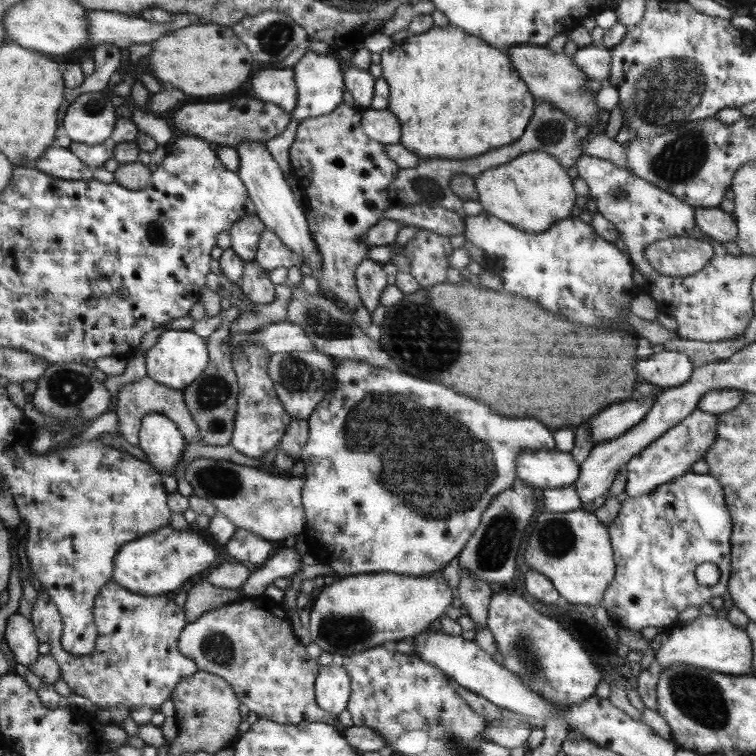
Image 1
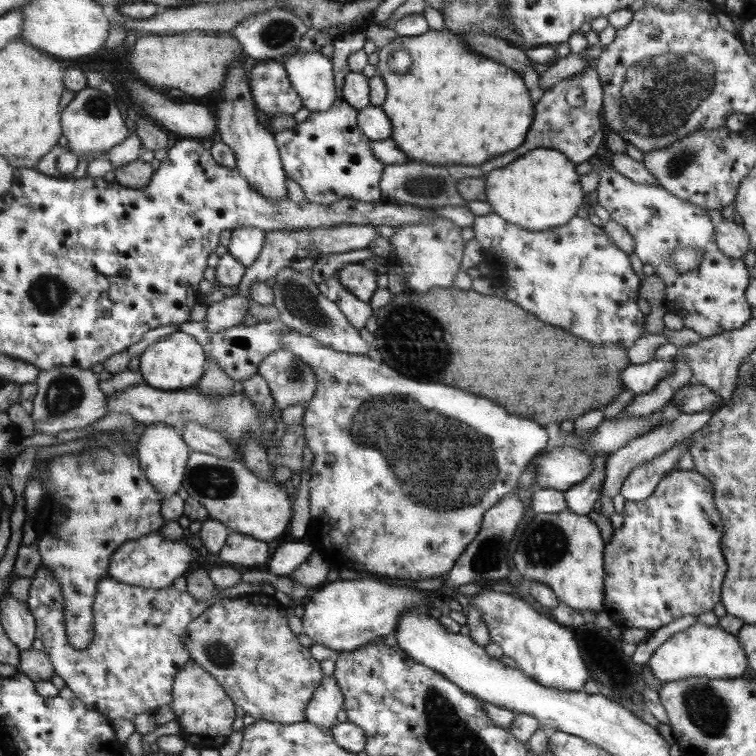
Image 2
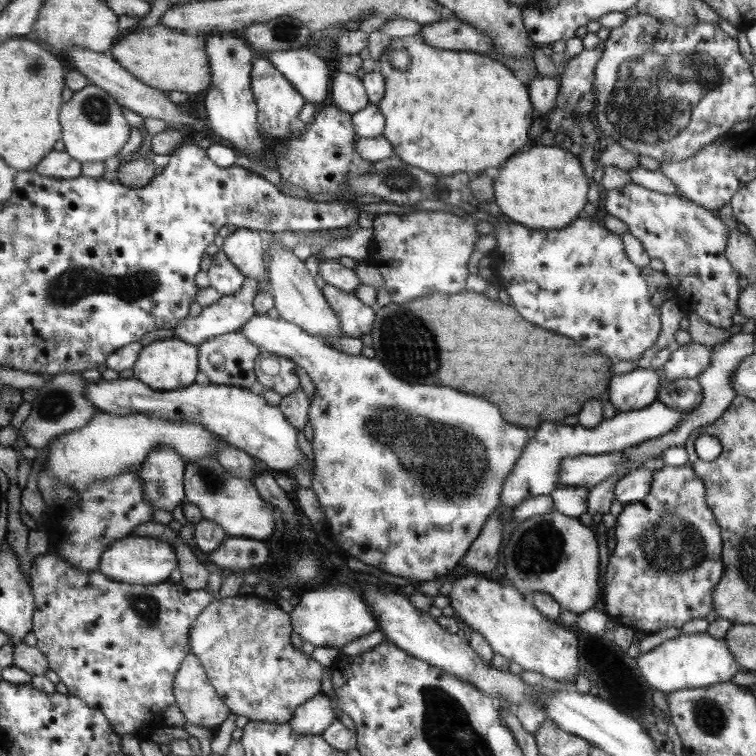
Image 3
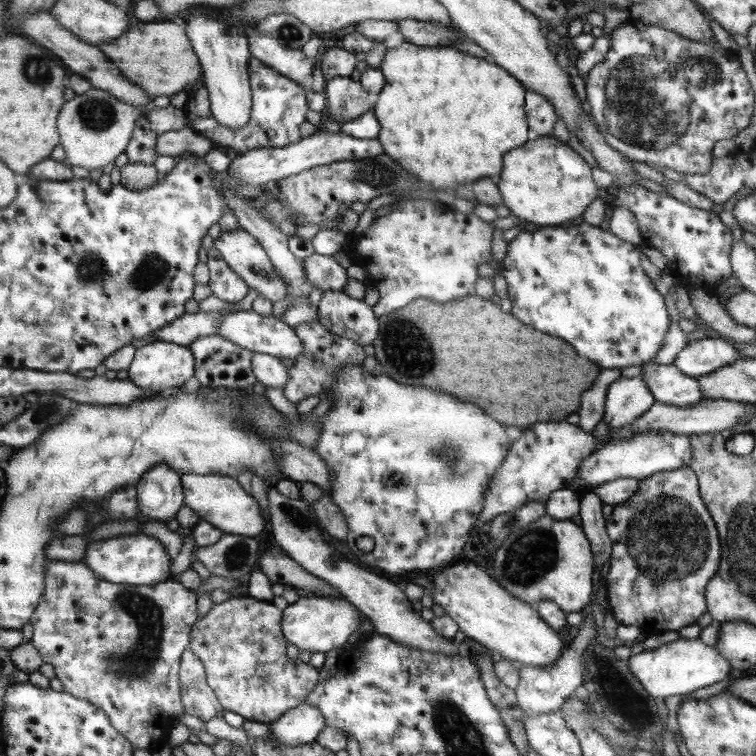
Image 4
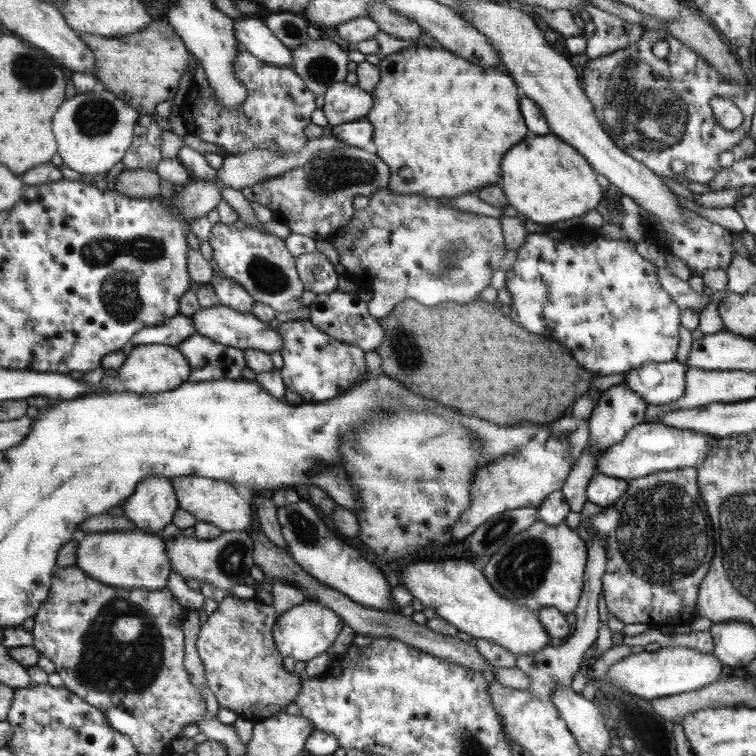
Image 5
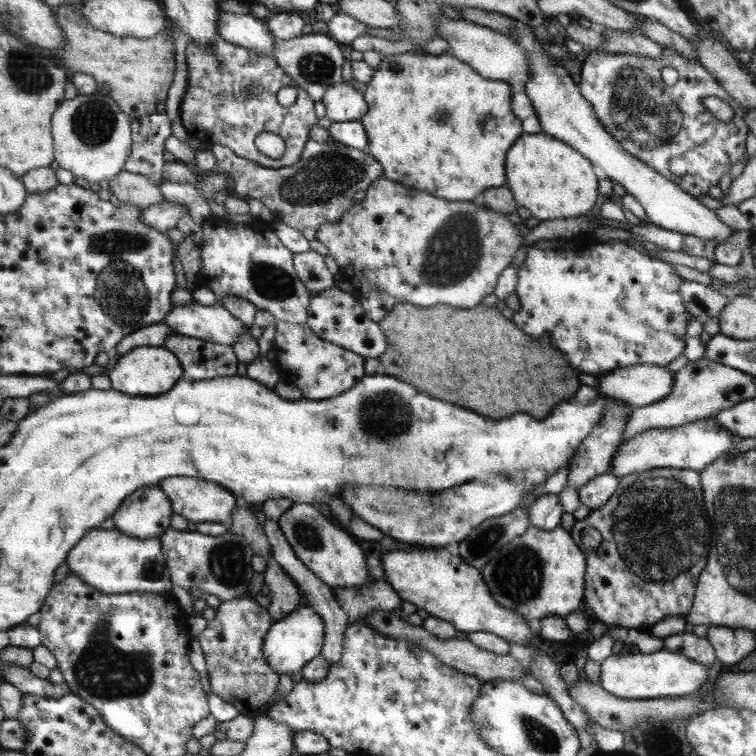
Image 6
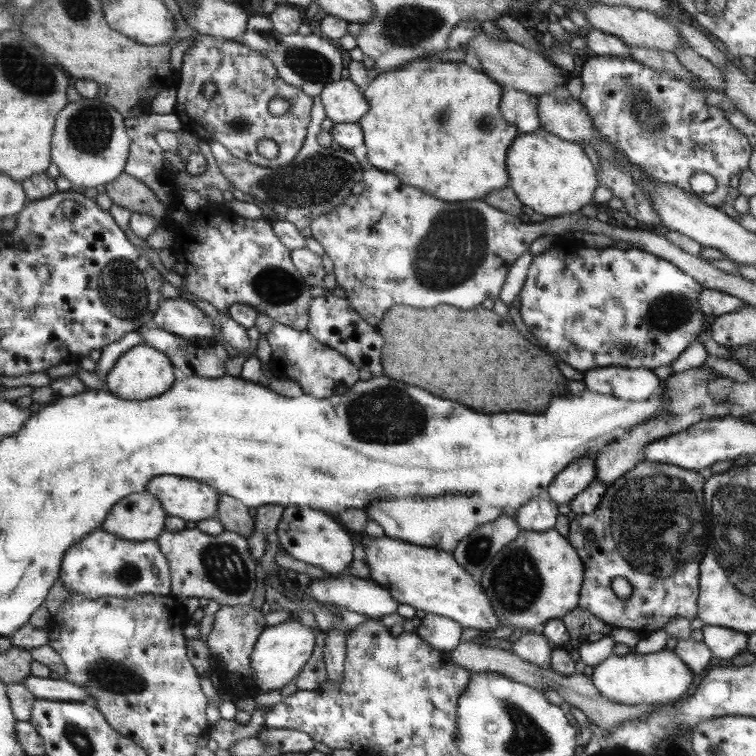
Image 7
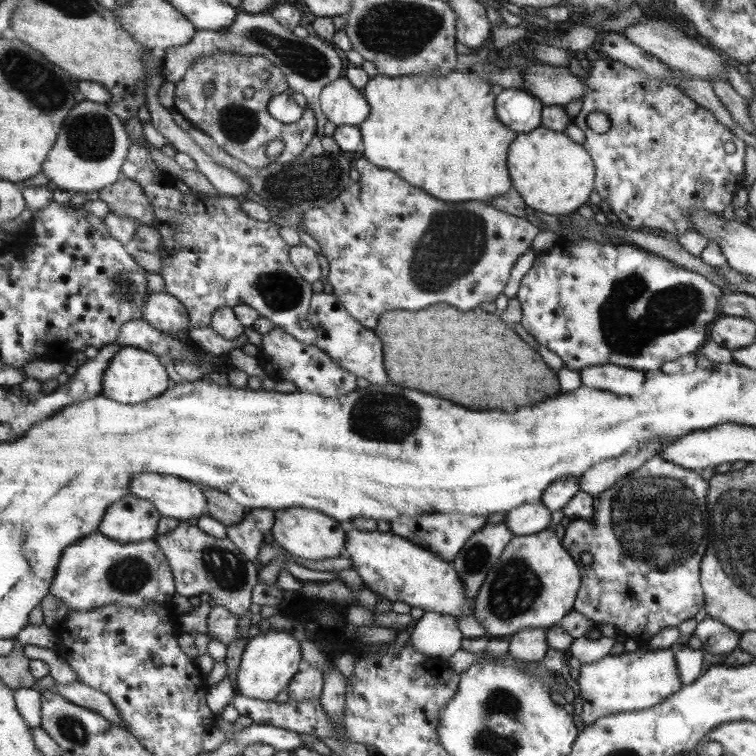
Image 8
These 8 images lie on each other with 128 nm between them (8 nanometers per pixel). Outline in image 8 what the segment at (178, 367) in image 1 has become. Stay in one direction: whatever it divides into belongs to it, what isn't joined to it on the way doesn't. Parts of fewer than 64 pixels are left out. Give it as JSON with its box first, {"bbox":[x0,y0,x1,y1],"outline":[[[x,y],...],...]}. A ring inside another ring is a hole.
{"bbox":[101,346,170,404],"outline":[[[124,346],[108,361],[109,364],[103,370],[101,376],[101,395],[114,399],[115,402],[123,404],[137,404],[149,401],[150,398],[158,397],[169,388],[170,379],[167,378],[162,361],[149,351],[135,347]]]}

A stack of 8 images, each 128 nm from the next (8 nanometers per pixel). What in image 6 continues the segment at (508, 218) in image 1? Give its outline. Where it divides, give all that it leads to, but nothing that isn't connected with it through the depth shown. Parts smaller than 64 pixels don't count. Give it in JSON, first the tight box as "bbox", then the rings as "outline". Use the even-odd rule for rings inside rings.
{"bbox":[507,132,597,220],"outline":[[[543,132],[522,134],[519,142],[507,150],[507,188],[515,202],[523,206],[537,220],[579,217],[587,210],[595,210],[597,178],[589,160],[573,147]]]}

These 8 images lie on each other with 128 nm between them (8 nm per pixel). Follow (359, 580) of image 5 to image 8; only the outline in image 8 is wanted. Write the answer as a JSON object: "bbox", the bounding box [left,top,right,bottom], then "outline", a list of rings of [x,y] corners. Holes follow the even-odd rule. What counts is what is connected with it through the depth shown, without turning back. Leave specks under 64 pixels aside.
{"bbox":[270,508,345,560],"outline":[[[304,508],[275,509],[273,511],[273,526],[270,532],[274,542],[287,550],[290,556],[305,560],[323,560],[335,558],[341,554],[345,544],[345,534],[339,528],[336,520],[321,514],[316,510]]]}

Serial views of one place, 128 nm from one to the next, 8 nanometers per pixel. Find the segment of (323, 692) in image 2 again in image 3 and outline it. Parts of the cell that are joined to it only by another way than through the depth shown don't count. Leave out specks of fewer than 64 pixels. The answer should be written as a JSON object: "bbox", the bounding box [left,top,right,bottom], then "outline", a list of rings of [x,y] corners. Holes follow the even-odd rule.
{"bbox":[287,692,334,735],"outline":[[[320,692],[295,709],[287,725],[299,735],[320,735],[334,721],[334,712],[331,700]]]}

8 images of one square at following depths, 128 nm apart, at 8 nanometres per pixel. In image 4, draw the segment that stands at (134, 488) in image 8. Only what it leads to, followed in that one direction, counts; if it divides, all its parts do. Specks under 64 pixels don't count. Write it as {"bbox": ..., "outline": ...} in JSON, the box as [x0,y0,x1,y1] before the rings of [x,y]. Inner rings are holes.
{"bbox":[179,474,265,538],"outline":[[[181,474],[179,475],[182,481],[183,489],[183,504],[191,509],[201,521],[212,524],[217,530],[220,530],[225,534],[241,534],[253,538],[256,534],[259,534],[263,530],[263,524],[265,524],[265,518],[261,516],[261,507],[254,498],[251,498],[250,494],[247,494],[243,490],[242,486],[239,486],[237,479],[223,476],[220,474]]]}

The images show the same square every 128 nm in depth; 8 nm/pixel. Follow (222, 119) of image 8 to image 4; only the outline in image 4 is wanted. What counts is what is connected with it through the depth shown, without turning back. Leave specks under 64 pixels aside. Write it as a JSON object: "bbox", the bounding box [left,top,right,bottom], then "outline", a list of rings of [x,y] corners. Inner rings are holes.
{"bbox":[182,57,307,154],"outline":[[[253,57],[249,60],[249,76],[254,106],[251,108],[250,121],[245,126],[231,130],[219,125],[210,114],[208,93],[201,82],[192,88],[182,109],[187,117],[186,126],[202,138],[209,140],[215,147],[232,148],[240,154],[259,148],[282,148],[300,140],[298,126],[305,122],[305,112],[307,112],[303,88]]]}

